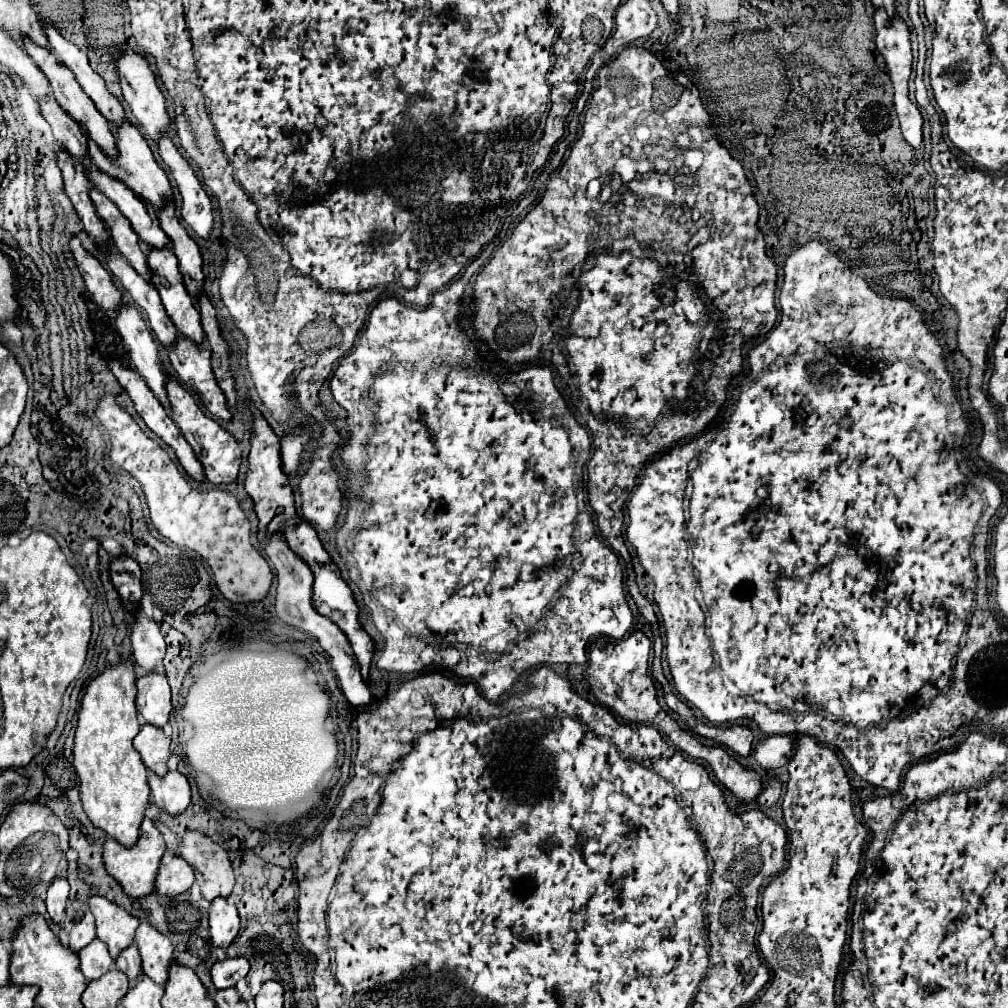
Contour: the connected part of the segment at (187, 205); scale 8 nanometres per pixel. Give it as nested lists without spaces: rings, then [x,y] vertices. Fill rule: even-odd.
[[[163,136],[159,140],[159,154],[163,162],[169,166],[177,188],[183,196],[183,208],[181,216],[183,220],[201,236],[211,240],[213,236],[213,204],[207,196],[201,180],[197,178],[191,164],[179,154],[175,144],[169,136]]]

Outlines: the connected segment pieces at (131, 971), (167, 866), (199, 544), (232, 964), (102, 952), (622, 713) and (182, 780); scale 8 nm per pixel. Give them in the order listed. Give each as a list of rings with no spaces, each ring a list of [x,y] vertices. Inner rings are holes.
[[[135,942],[129,944],[127,948],[123,948],[123,952],[119,952],[119,956],[115,958],[115,968],[127,974],[129,984],[135,982],[137,974],[141,972],[141,956],[139,956],[139,950],[137,950]]]
[[[167,850],[163,854],[163,860],[161,860],[161,866],[157,872],[155,890],[165,896],[177,896],[177,894],[189,890],[193,880],[195,880],[193,868],[181,856]]]
[[[111,394],[99,402],[95,414],[109,432],[111,460],[141,482],[149,506],[149,518],[155,528],[171,542],[197,552],[213,570],[217,588],[229,602],[263,600],[271,586],[273,574],[265,558],[249,540],[251,526],[239,508],[237,498],[223,490],[195,490],[181,476],[181,472],[177,472],[177,466],[169,454],[137,426],[131,414],[127,414]]]
[[[225,958],[215,962],[211,968],[211,980],[215,988],[231,988],[237,980],[245,978],[249,972],[249,962],[245,958]]]
[[[95,938],[91,944],[81,948],[77,952],[77,956],[81,962],[81,972],[87,980],[95,980],[95,978],[103,976],[113,964],[113,958],[111,958],[107,946],[99,938]]]
[[[633,632],[629,638],[623,640],[595,640],[589,648],[589,668],[585,670],[585,680],[593,688],[595,698],[613,710],[619,718],[625,722],[645,722],[645,710],[647,706],[651,708],[651,718],[653,724],[659,722],[659,716],[665,714],[663,710],[653,710],[659,706],[657,702],[657,690],[653,684],[653,678],[649,674],[649,658],[652,642],[643,632]],[[629,640],[637,640],[635,646],[631,646]],[[655,700],[655,702],[653,702]]]
[[[167,772],[163,778],[151,774],[149,788],[155,804],[171,816],[183,814],[191,802],[191,786],[181,772]]]

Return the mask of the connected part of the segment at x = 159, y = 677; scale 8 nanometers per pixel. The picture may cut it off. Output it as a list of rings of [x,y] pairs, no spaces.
[[[143,674],[137,678],[137,710],[139,714],[157,728],[169,722],[171,712],[171,690],[165,674]]]

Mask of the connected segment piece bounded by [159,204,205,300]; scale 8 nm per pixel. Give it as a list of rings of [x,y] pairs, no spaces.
[[[167,204],[159,210],[159,222],[163,232],[171,238],[173,242],[173,252],[177,248],[177,258],[179,258],[179,270],[185,280],[185,288],[191,298],[199,298],[203,284],[205,284],[205,274],[203,274],[203,258],[199,252],[199,246],[195,240],[185,232],[181,222],[175,216],[175,204]]]

